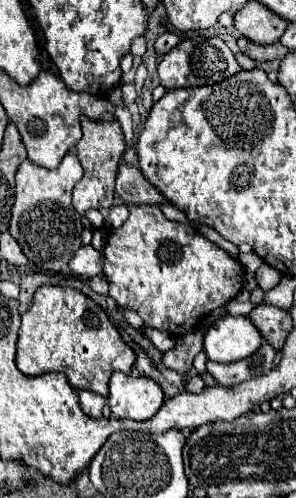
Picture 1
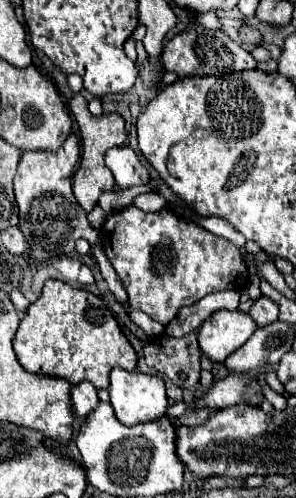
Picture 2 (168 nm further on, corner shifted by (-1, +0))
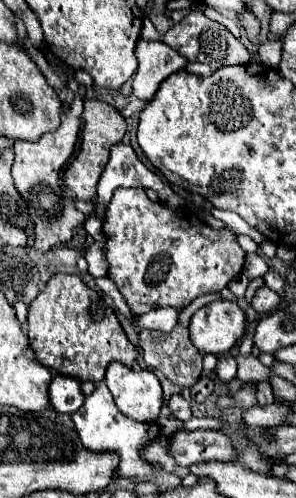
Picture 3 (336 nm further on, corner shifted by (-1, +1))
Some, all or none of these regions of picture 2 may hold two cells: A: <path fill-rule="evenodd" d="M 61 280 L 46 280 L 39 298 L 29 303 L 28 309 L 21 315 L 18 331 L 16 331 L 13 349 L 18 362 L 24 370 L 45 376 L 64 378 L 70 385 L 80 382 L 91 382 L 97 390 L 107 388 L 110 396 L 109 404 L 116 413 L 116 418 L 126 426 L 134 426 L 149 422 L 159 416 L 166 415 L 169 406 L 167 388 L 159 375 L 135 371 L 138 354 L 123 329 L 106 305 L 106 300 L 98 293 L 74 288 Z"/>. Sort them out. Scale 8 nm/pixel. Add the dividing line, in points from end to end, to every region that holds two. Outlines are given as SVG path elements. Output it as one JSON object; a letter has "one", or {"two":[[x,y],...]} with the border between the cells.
{"A":{"two":[[134,371],[128,371],[122,367],[115,366],[108,374],[107,388]]}}

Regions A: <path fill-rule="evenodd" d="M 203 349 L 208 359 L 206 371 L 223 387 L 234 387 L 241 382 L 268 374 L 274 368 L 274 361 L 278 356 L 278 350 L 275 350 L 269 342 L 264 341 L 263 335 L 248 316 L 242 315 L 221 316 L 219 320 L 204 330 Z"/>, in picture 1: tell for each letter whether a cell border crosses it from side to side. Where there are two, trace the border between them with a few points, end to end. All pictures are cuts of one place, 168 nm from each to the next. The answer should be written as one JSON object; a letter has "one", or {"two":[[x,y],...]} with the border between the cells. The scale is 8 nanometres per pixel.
{"A":{"two":[[264,341],[249,356],[237,361],[228,363],[208,361]]}}

